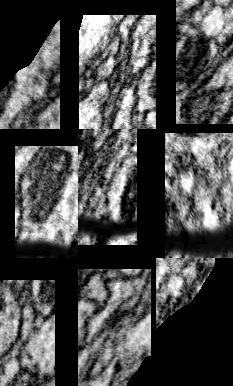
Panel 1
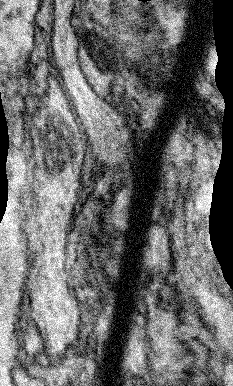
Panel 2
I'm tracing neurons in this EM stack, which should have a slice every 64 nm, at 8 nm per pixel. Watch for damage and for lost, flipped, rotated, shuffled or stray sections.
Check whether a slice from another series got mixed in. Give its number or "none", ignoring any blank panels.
none

